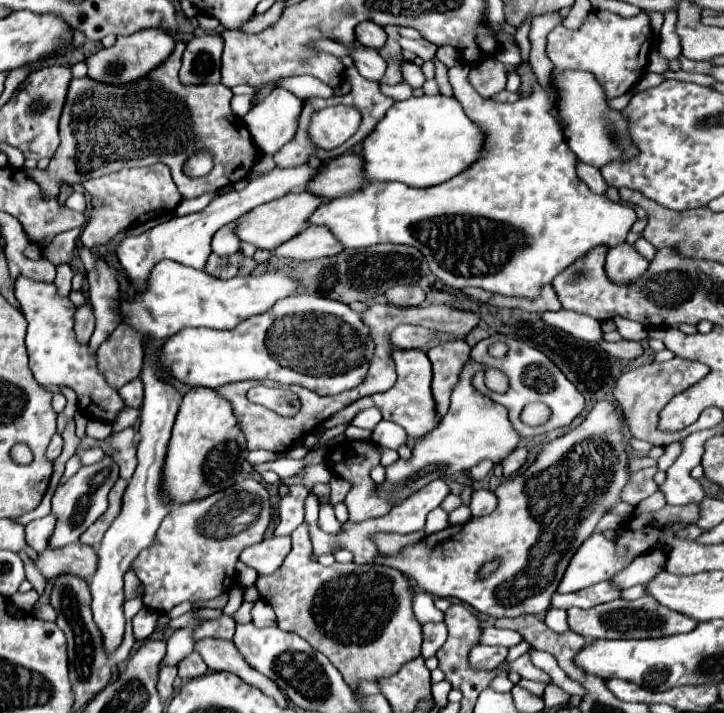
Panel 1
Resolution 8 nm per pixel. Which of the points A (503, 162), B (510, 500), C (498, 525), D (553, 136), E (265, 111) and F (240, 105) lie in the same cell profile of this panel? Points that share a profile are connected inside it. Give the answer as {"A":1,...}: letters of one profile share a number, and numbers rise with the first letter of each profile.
{"A":1,"B":2,"C":2,"D":1,"E":3,"F":4}

